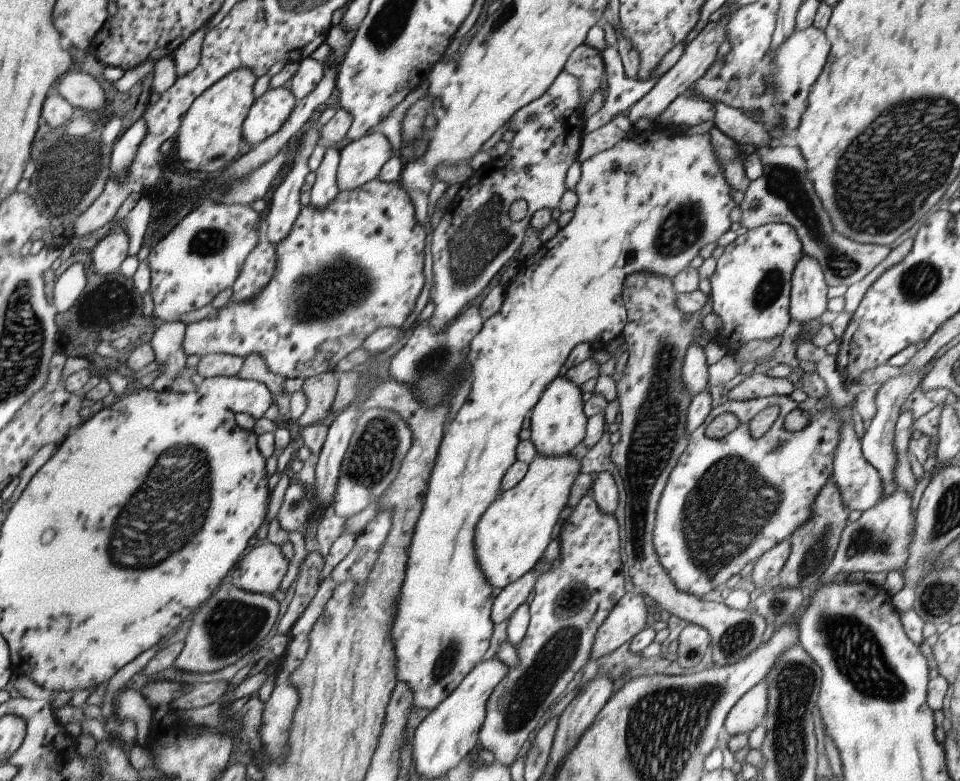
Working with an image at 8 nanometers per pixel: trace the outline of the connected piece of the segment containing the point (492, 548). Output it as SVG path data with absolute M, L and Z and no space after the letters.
M536 455L535 459L528 465L526 474L521 478L521 481L517 482L510 490L501 491L501 494L481 514L472 533L472 548L481 575L491 587L503 589L533 569L552 540L551 531L558 522L557 516L566 506L569 487L579 473L580 462L569 455L559 457Z

